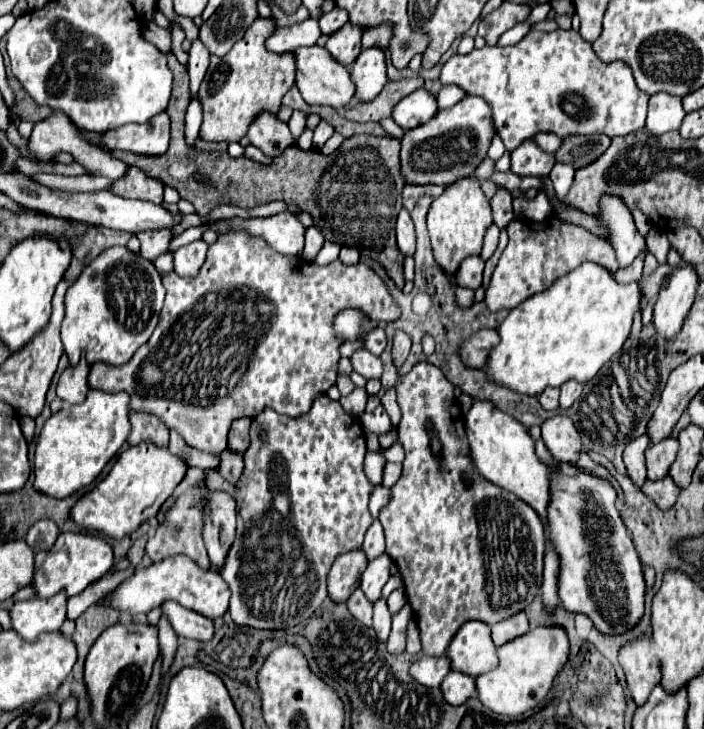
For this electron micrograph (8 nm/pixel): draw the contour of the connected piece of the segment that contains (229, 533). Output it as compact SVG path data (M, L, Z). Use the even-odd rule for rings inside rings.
M212 493L206 507L204 543L212 567L218 571L224 567L228 549L236 535L236 503L228 493Z

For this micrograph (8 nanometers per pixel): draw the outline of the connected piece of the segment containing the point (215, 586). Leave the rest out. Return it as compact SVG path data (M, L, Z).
M174 555L150 565L148 569L136 569L132 577L124 579L112 593L104 595L100 605L112 607L118 611L130 611L130 615L146 615L150 609L160 607L164 601L176 601L190 611L216 619L228 611L230 589L226 581L220 577L220 573L200 569L186 555Z

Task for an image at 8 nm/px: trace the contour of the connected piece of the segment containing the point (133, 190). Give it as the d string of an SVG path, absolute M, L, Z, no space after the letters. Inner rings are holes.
M130 167L126 177L114 181L112 185L114 193L126 193L126 197L136 197L144 199L150 203L162 203L162 193L164 185L152 177L146 177L140 169Z

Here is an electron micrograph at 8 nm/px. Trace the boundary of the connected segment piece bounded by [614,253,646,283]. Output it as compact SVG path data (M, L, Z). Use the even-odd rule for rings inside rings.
M646 253L638 255L630 267L626 267L626 269L618 269L618 271L614 273L616 281L620 281L620 283L640 283L640 279L642 279L644 255L646 255Z

